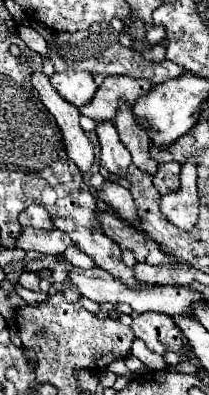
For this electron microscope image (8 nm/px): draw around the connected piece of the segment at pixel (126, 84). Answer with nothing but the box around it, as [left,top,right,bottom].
[80,75,152,121]

